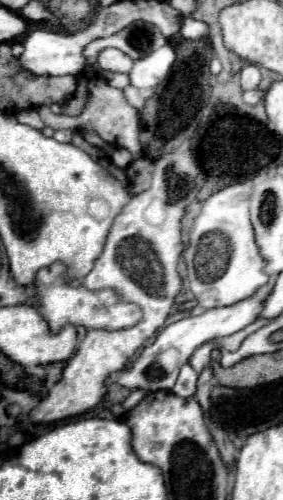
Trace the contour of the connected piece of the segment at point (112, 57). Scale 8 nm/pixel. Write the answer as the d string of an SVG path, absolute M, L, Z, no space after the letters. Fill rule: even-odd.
M117 48L101 50L97 64L101 70L109 70L109 72L129 72L133 68L133 60Z

